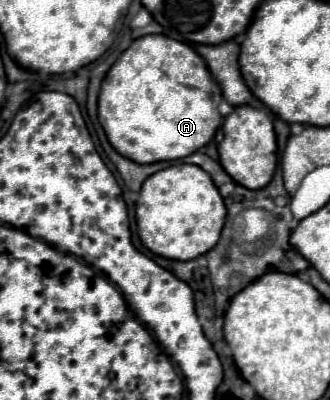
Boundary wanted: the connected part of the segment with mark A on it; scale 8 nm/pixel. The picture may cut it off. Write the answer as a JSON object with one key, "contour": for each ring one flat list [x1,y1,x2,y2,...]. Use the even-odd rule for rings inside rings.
{"contour":[[144,35,136,39,112,65,98,97,98,119,104,127,112,147,138,163,174,161,192,155,204,147,222,123,218,105,222,101,222,89,210,75,204,59,186,43,170,39,166,35]]}

